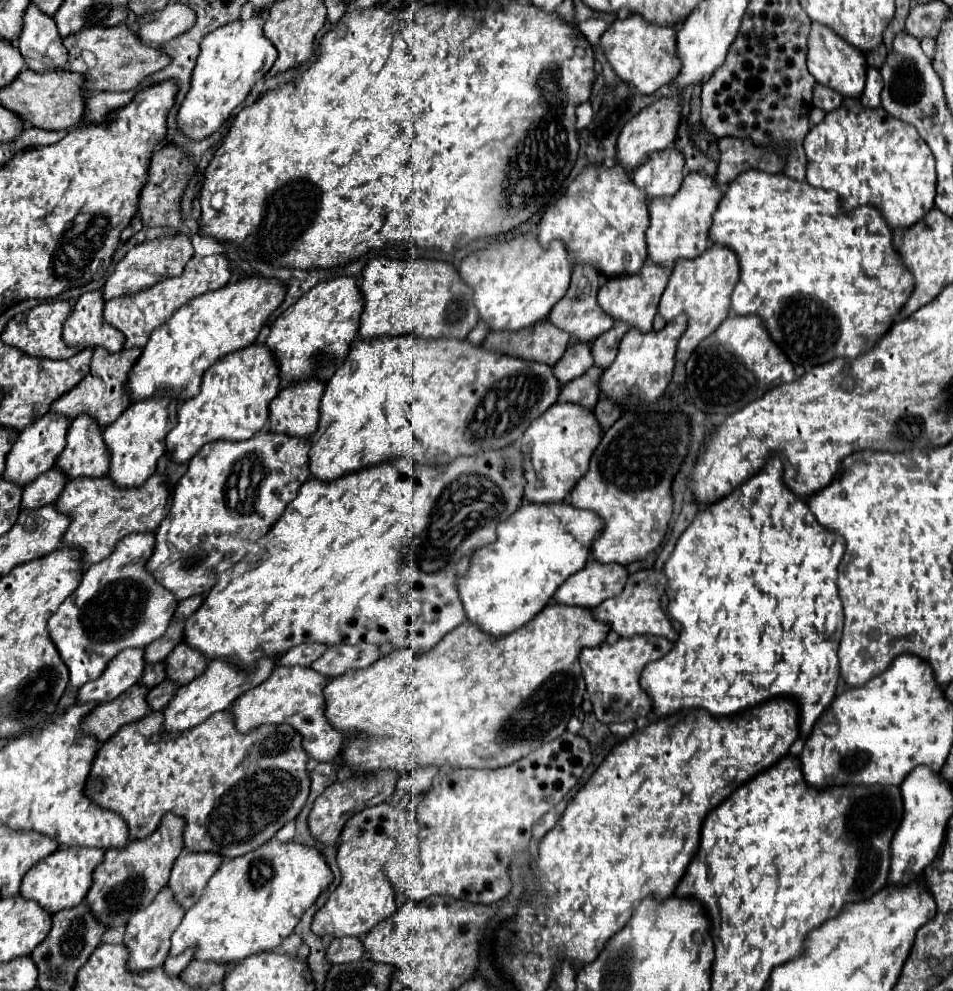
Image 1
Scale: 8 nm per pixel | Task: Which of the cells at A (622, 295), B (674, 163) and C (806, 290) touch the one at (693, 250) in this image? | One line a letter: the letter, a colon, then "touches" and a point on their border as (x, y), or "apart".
A: touches (658, 265)
B: touches (670, 195)
C: touches (712, 219)

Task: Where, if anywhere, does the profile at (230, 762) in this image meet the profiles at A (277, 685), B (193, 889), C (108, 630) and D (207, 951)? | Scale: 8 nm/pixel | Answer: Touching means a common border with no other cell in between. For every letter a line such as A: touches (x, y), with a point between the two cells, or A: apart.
A: touches (270, 724)
B: touches (204, 851)
C: apart
D: touches (249, 852)

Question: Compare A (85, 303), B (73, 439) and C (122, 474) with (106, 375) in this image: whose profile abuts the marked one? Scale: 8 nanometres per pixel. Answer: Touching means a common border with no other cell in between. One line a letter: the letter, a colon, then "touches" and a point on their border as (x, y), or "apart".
A: touches (107, 351)
B: touches (89, 417)
C: touches (117, 418)

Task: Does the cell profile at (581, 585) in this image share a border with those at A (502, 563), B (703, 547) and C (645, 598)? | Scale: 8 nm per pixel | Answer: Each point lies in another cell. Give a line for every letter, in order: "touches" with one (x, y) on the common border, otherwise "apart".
A: touches (568, 577)
B: apart
C: touches (613, 596)

